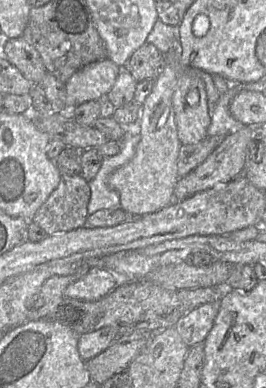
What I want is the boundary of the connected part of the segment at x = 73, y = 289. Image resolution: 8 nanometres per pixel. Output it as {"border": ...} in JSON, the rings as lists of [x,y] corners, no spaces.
{"border":[[[90,268],[87,273],[67,286],[65,297],[82,301],[96,301],[116,288],[119,278],[103,268]]]}

